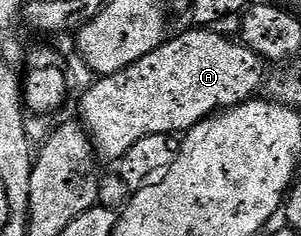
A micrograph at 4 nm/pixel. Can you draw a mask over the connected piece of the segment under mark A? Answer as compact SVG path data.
M191 27L188 33L183 33L180 37L172 36L164 41L161 47L145 55L145 59L116 73L100 76L96 85L88 87L87 94L79 105L80 111L83 112L81 121L100 158L108 157L111 163L118 162L119 158L129 151L129 147L133 147L137 139L145 139L145 135L186 134L198 121L204 121L216 111L232 109L242 101L252 100L258 94L255 93L258 89L260 92L265 81L263 58L258 57L248 45L238 40L230 41L229 38L215 32L219 31L212 31L207 27Z

